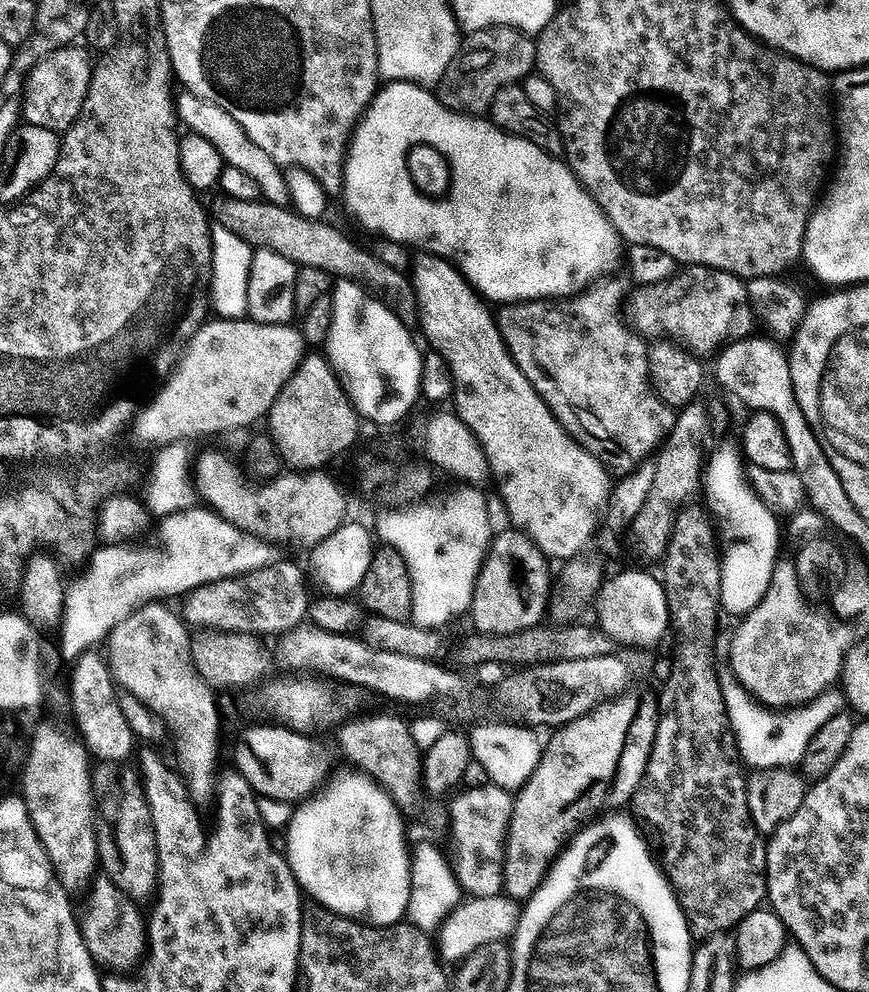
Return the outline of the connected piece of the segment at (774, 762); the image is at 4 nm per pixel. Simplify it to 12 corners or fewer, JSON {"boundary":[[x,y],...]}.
{"boundary":[[719,677],[739,759],[795,769],[846,704],[829,690],[791,710]]}

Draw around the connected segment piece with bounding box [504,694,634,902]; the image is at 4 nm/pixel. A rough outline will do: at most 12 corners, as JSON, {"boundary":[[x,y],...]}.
{"boundary":[[618,695],[561,727],[515,793],[504,892],[531,900],[587,825],[634,712]]}

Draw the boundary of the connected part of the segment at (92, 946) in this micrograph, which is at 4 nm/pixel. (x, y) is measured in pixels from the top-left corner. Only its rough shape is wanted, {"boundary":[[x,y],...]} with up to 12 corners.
{"boundary":[[97,875],[81,935],[93,961],[132,974],[150,948],[139,905]]}

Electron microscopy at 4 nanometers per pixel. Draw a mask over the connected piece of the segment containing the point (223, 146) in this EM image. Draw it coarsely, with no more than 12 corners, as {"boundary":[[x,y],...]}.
{"boundary":[[189,92],[177,117],[225,165],[258,182],[267,203],[292,204],[281,165],[216,104]]}

